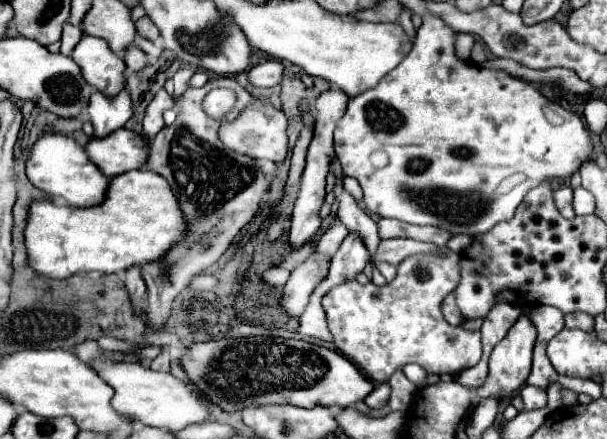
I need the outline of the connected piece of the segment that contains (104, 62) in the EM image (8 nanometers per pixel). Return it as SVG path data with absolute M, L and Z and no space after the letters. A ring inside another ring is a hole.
M83 35L81 43L73 49L71 59L81 67L85 81L103 95L115 97L125 89L125 61L117 57L103 39Z

